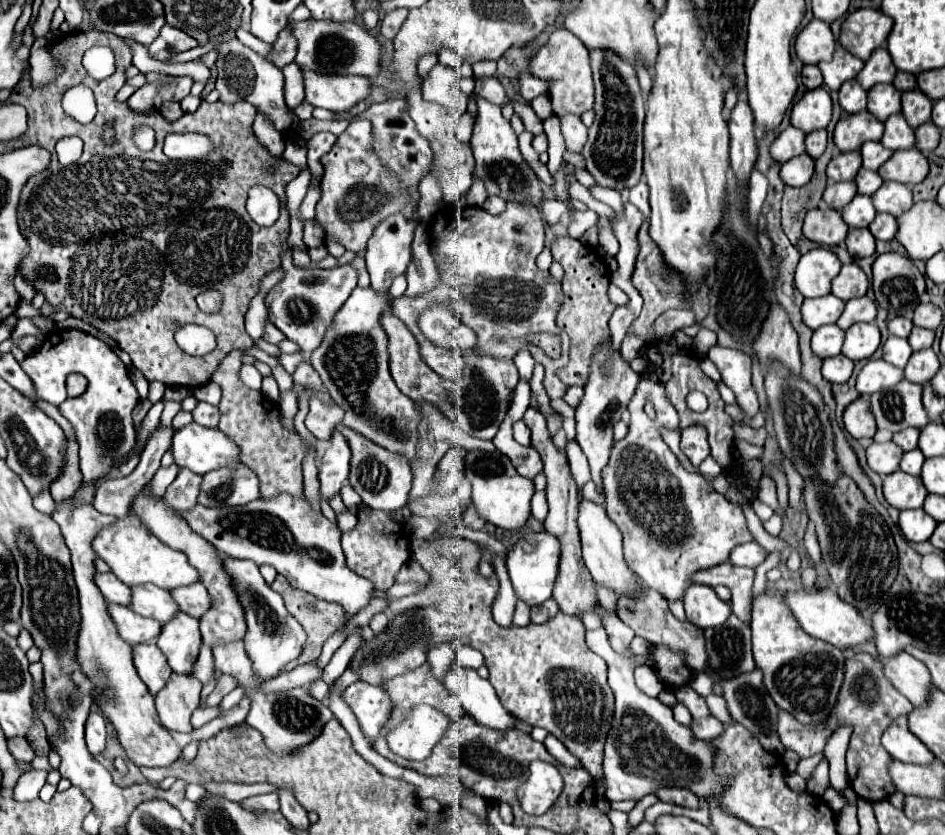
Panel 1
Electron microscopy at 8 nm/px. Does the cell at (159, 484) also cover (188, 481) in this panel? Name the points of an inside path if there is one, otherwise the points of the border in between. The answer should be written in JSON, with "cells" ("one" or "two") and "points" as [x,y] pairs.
{"cells":"two","points":[[164,498],[165,492],[167,491],[169,484],[171,484],[171,482],[173,482],[173,480],[175,480],[175,478],[177,477],[180,467]]}

